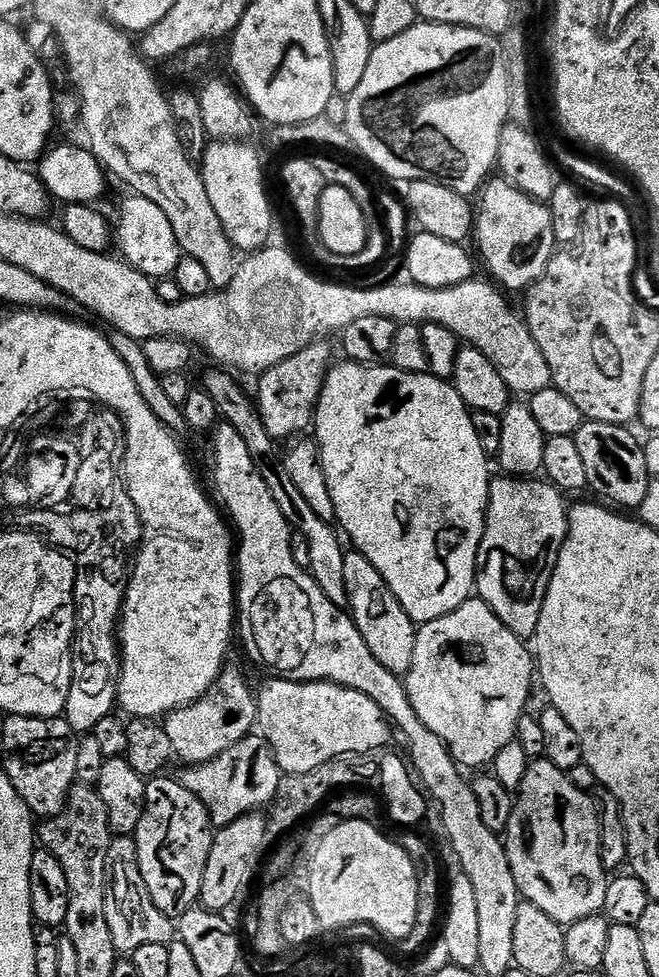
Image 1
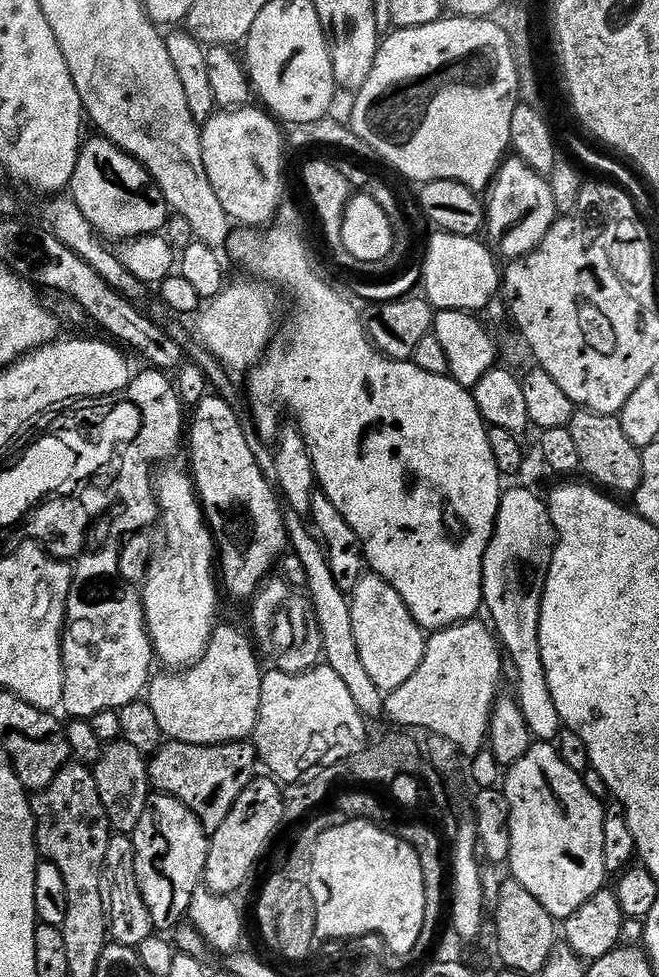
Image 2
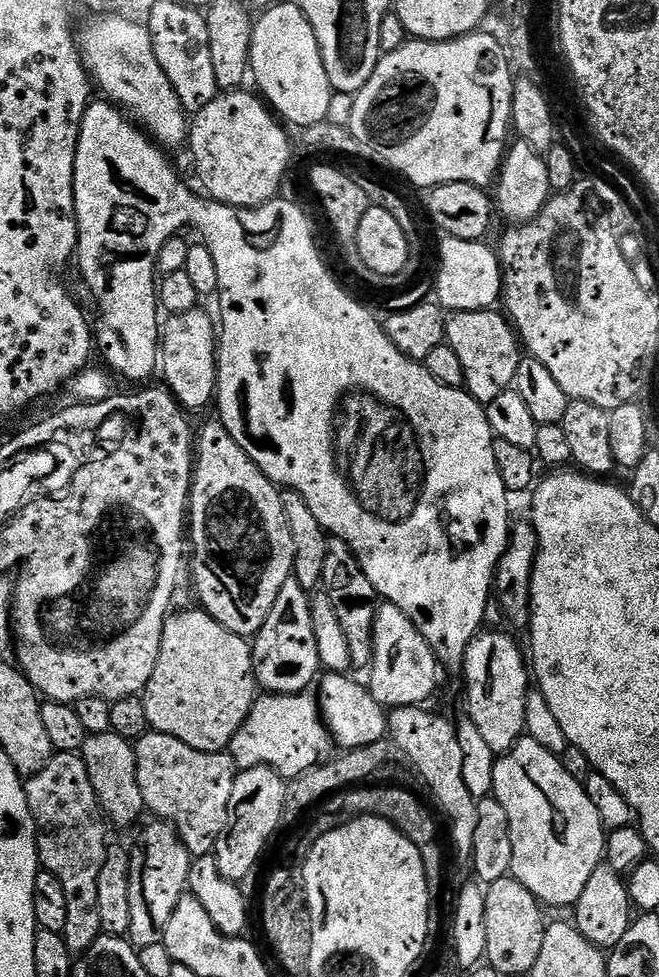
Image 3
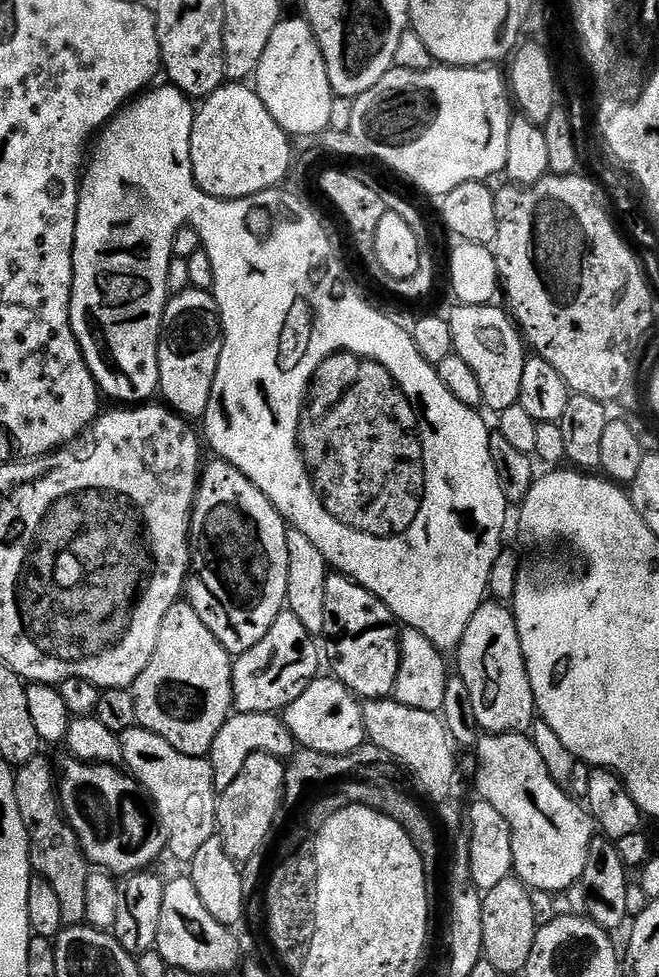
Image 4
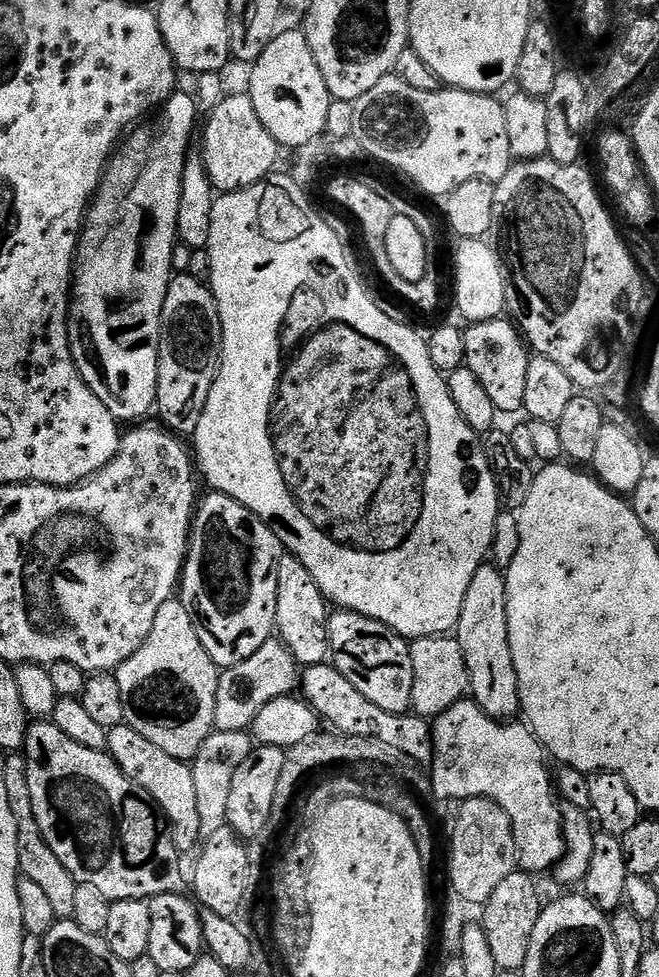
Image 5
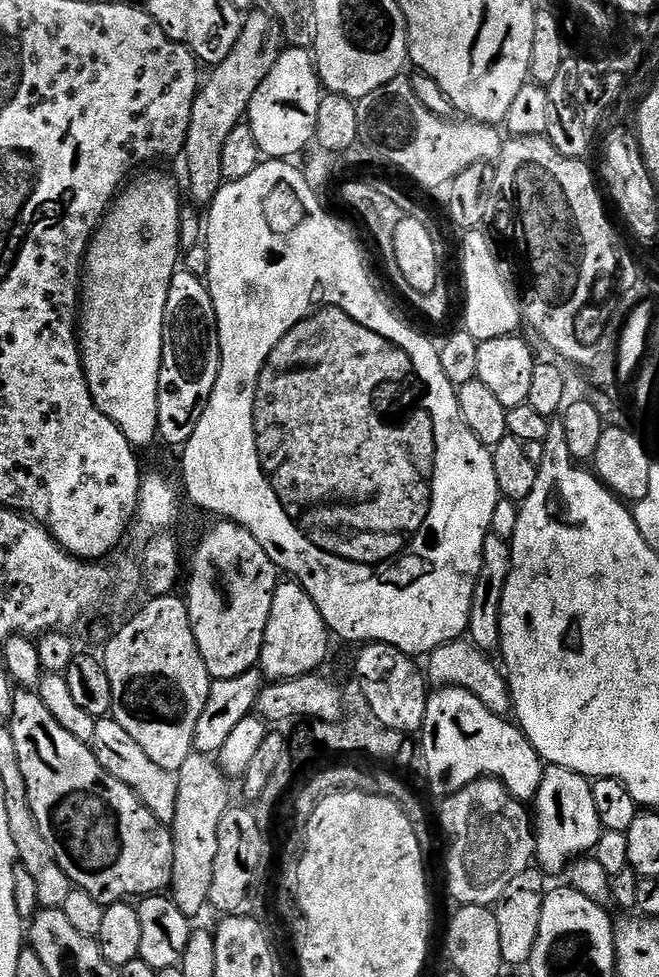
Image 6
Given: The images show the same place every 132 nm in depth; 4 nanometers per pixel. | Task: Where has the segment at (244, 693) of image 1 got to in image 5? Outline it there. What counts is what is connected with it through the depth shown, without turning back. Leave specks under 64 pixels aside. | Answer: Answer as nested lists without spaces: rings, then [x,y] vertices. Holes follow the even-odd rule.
[[[180,598],[162,602],[142,646],[114,669],[126,705],[124,723],[154,742],[158,750],[166,750],[170,758],[195,760],[202,742],[216,727],[215,703],[221,673],[198,638],[191,608]]]

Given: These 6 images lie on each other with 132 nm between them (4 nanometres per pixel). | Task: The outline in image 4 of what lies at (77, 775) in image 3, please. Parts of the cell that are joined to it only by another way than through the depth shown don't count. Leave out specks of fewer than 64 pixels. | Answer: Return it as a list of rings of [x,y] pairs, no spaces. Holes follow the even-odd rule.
[[[47,755],[35,756],[30,762],[19,765],[15,769],[16,797],[18,798],[18,810],[22,814],[24,824],[30,829],[30,858],[32,859],[32,871],[37,876],[46,878],[62,905],[62,922],[65,926],[80,926],[86,921],[86,878],[90,871],[90,865],[84,856],[80,845],[80,839],[74,834],[74,830],[68,824],[67,818],[60,811],[60,797],[58,795],[58,784],[54,779],[54,764],[46,758]]]

